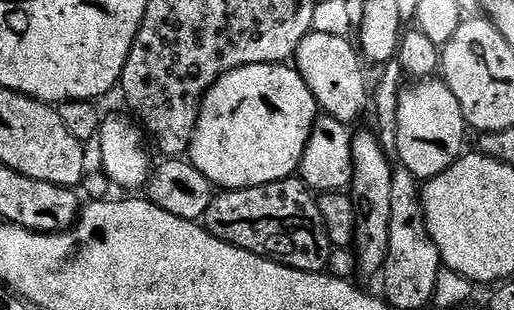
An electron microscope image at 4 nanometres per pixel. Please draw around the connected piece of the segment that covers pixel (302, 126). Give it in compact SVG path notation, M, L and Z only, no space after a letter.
M252 64L223 74L209 89L197 109L197 125L189 143L190 164L213 183L214 189L254 188L271 182L288 180L300 169L303 150L311 138L311 130L319 118L315 94L297 72L283 64Z

